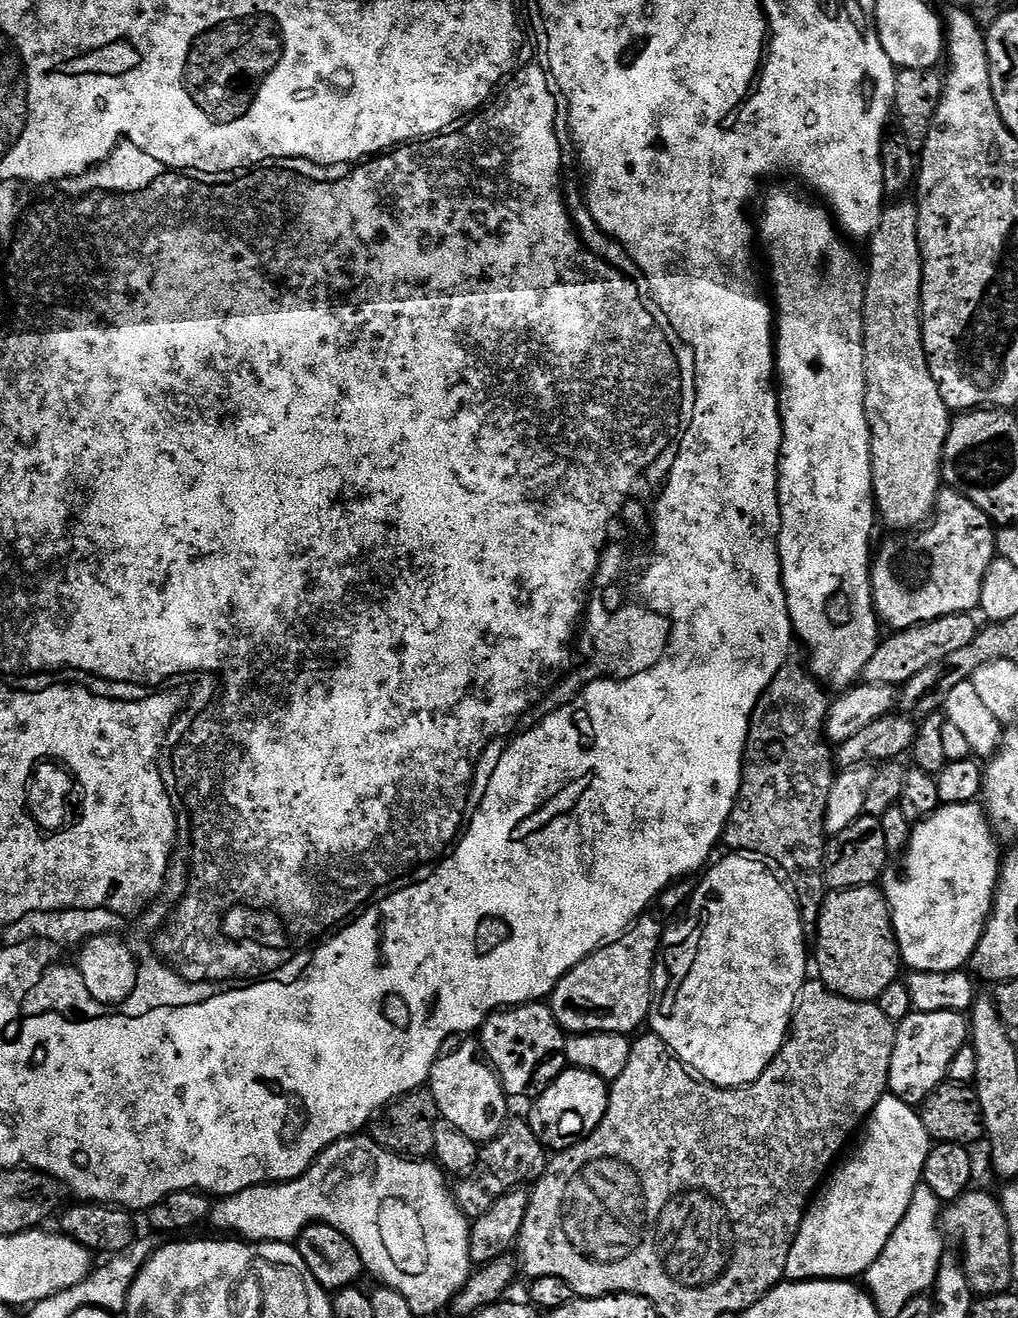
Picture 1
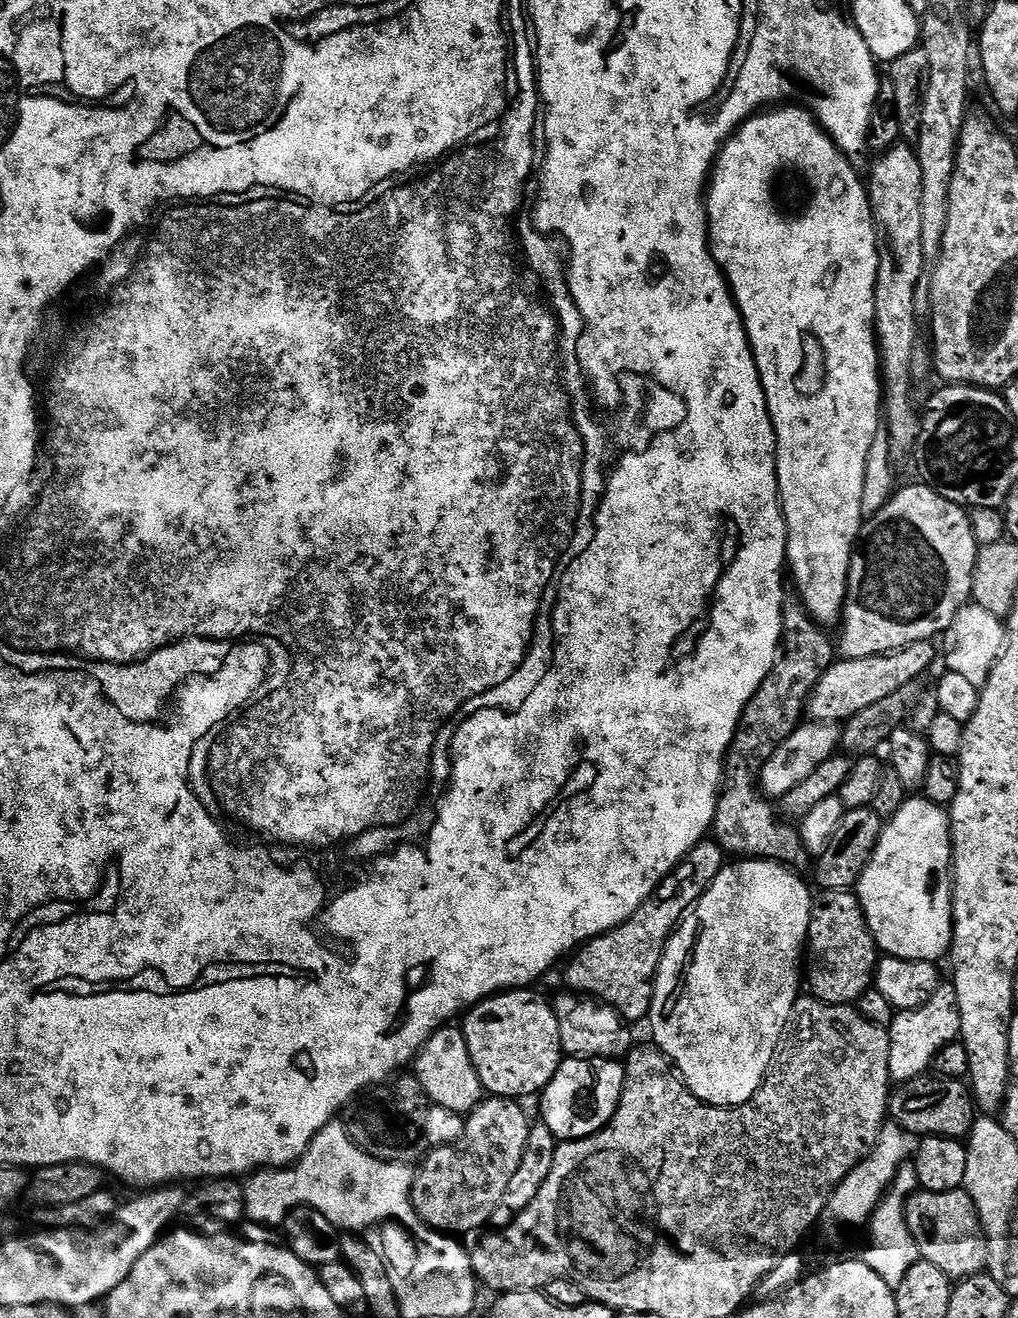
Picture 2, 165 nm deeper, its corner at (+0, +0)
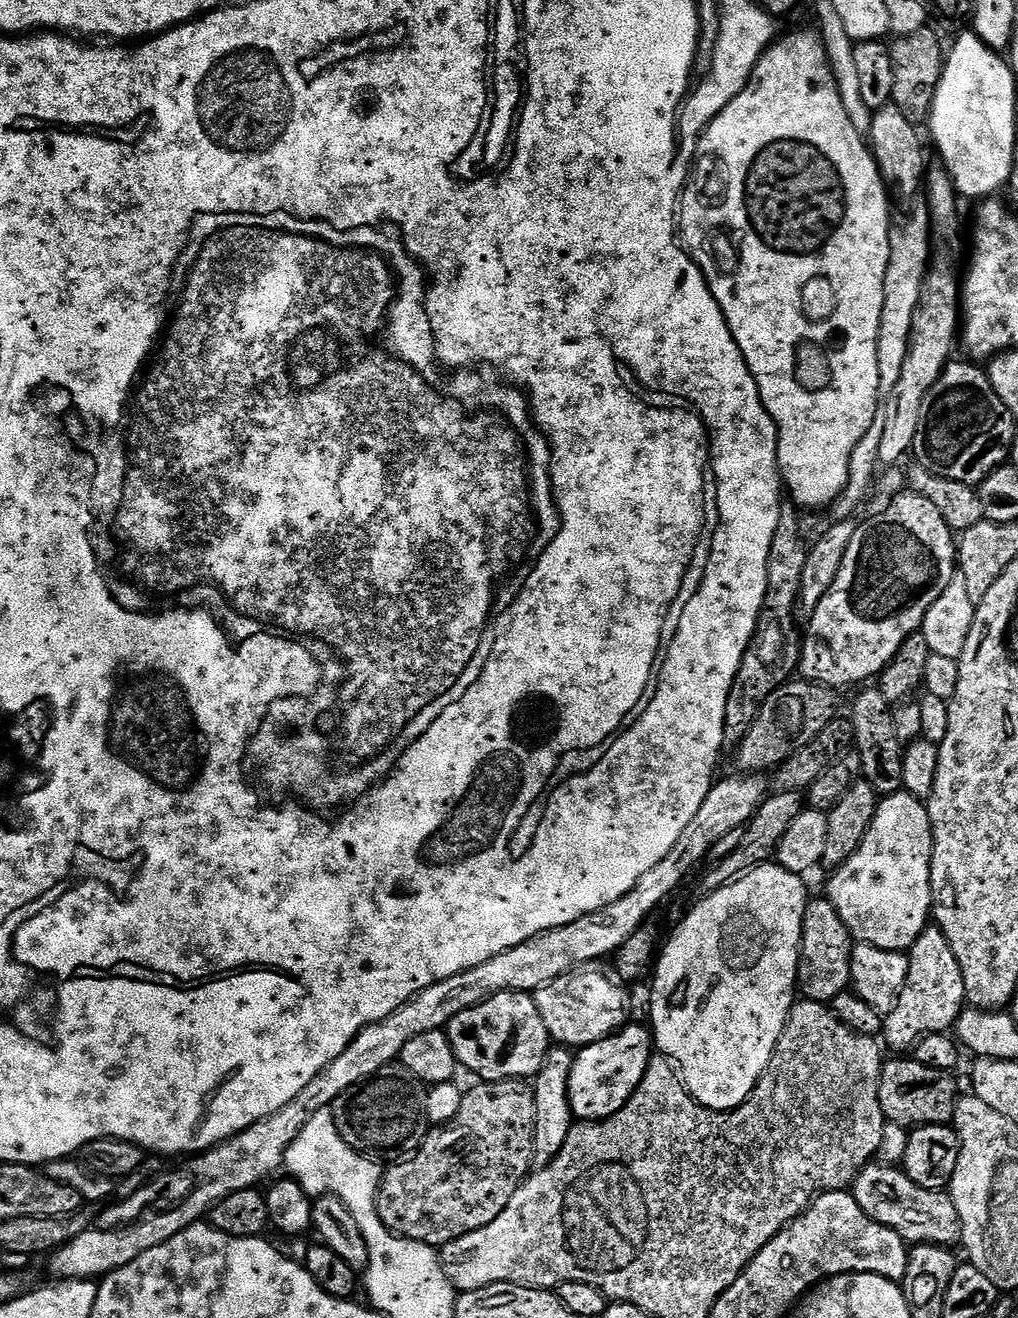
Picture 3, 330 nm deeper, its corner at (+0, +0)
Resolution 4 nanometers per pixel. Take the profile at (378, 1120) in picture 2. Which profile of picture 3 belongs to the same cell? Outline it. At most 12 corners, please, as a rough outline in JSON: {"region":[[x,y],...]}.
{"region":[[403,1066],[332,1103],[348,1148],[411,1154],[430,1131],[428,1088]]}

